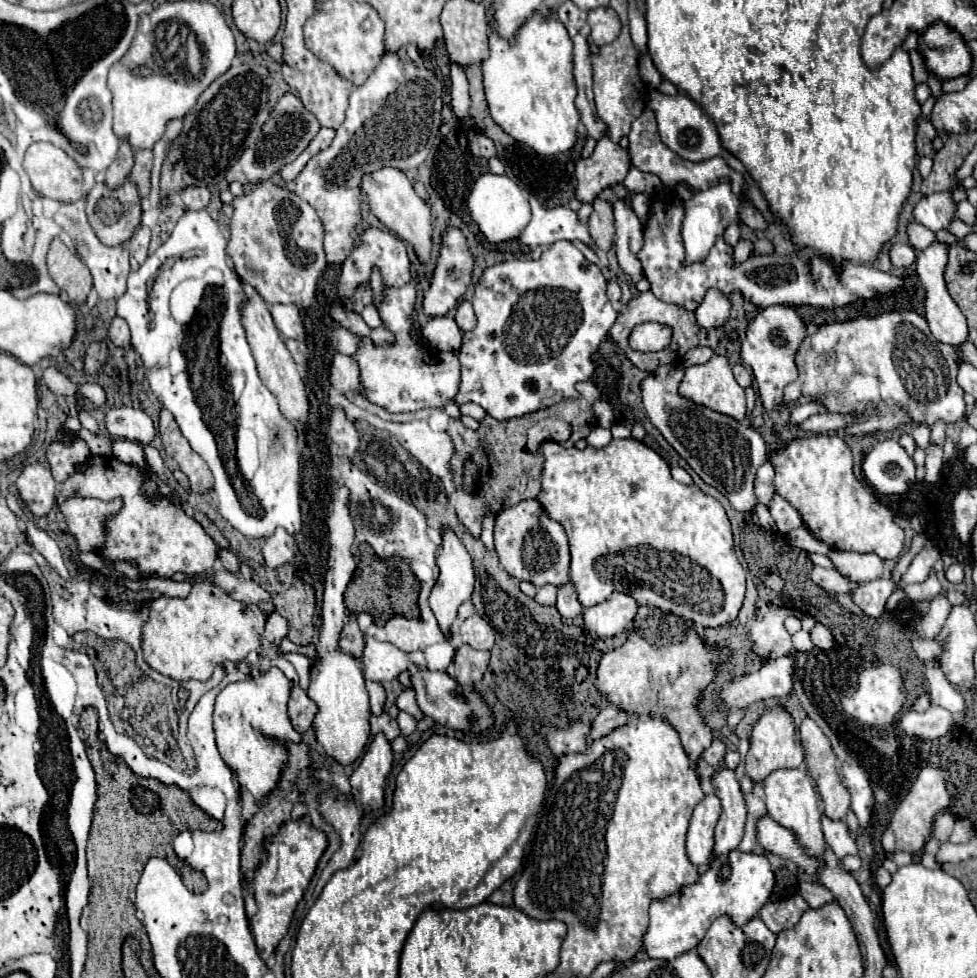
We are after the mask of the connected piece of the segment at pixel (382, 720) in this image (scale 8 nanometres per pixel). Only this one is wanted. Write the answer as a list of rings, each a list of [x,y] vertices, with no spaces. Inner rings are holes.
[[[371,715],[371,719],[369,719],[369,725],[371,725],[371,735],[375,735],[375,733],[385,733],[387,735],[387,739],[389,741],[393,741],[397,735],[399,735],[399,725],[397,725],[397,721],[395,719],[391,719],[389,715]]]

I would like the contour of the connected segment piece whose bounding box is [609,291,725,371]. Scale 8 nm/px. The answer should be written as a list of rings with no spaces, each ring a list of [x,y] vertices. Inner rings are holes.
[[[647,291],[647,293],[637,293],[637,295],[631,299],[631,303],[629,303],[627,313],[621,313],[621,315],[617,317],[617,323],[611,327],[609,333],[611,333],[611,339],[619,345],[621,353],[625,353],[625,355],[631,359],[631,363],[633,363],[635,367],[643,369],[643,371],[653,371],[653,369],[655,369],[657,365],[661,365],[661,363],[677,363],[679,359],[683,359],[683,355],[685,355],[689,349],[699,347],[699,345],[707,345],[707,347],[715,349],[717,343],[725,337],[723,327],[703,329],[703,327],[699,327],[697,321],[695,321],[695,311],[687,311],[687,309],[681,307],[681,305],[665,303],[665,301],[657,299],[651,291]],[[641,323],[663,323],[663,325],[671,327],[671,331],[673,331],[671,343],[669,343],[663,351],[659,351],[659,353],[657,353],[657,351],[655,351],[655,353],[639,353],[639,351],[635,351],[635,349],[631,349],[631,345],[629,345],[631,331],[633,331],[635,325],[641,325]]]

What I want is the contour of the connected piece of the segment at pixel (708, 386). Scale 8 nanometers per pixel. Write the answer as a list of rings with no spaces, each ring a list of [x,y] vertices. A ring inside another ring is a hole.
[[[713,355],[707,363],[703,365],[691,365],[685,369],[685,377],[679,385],[679,393],[699,405],[705,405],[717,413],[729,415],[737,421],[745,419],[745,391],[739,387],[739,383],[733,377],[731,365],[727,357],[723,355]]]

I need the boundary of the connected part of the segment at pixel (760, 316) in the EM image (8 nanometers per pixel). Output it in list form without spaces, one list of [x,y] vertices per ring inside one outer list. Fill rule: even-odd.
[[[775,305],[775,307],[767,307],[763,311],[757,313],[755,319],[751,319],[747,323],[747,333],[745,339],[741,341],[741,359],[751,365],[755,379],[757,379],[757,387],[759,387],[759,397],[765,405],[767,411],[781,411],[781,409],[791,409],[791,407],[799,407],[803,403],[811,403],[815,401],[815,397],[811,395],[803,395],[799,397],[795,403],[785,403],[783,399],[783,391],[785,387],[797,379],[797,363],[795,363],[795,355],[797,349],[801,345],[801,341],[807,335],[807,327],[805,323],[799,319],[797,311],[793,307],[783,307],[783,305]],[[773,329],[781,329],[787,337],[787,345],[785,347],[775,347],[771,343],[771,331]]]

